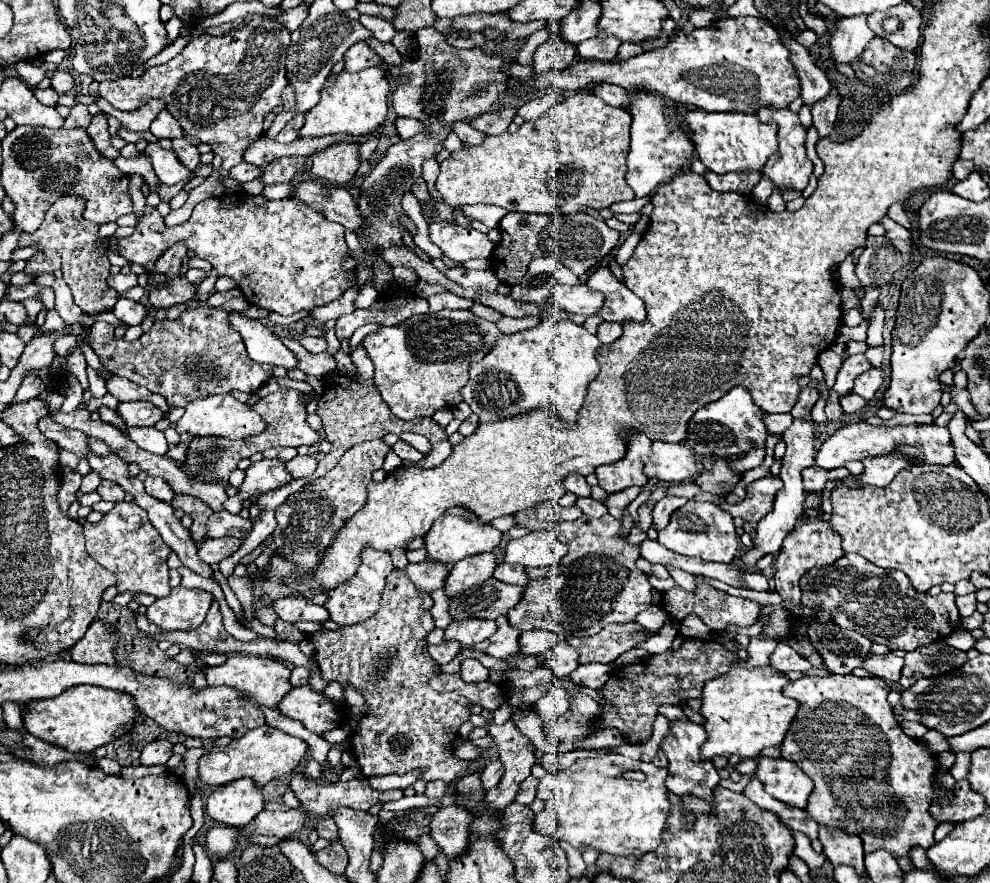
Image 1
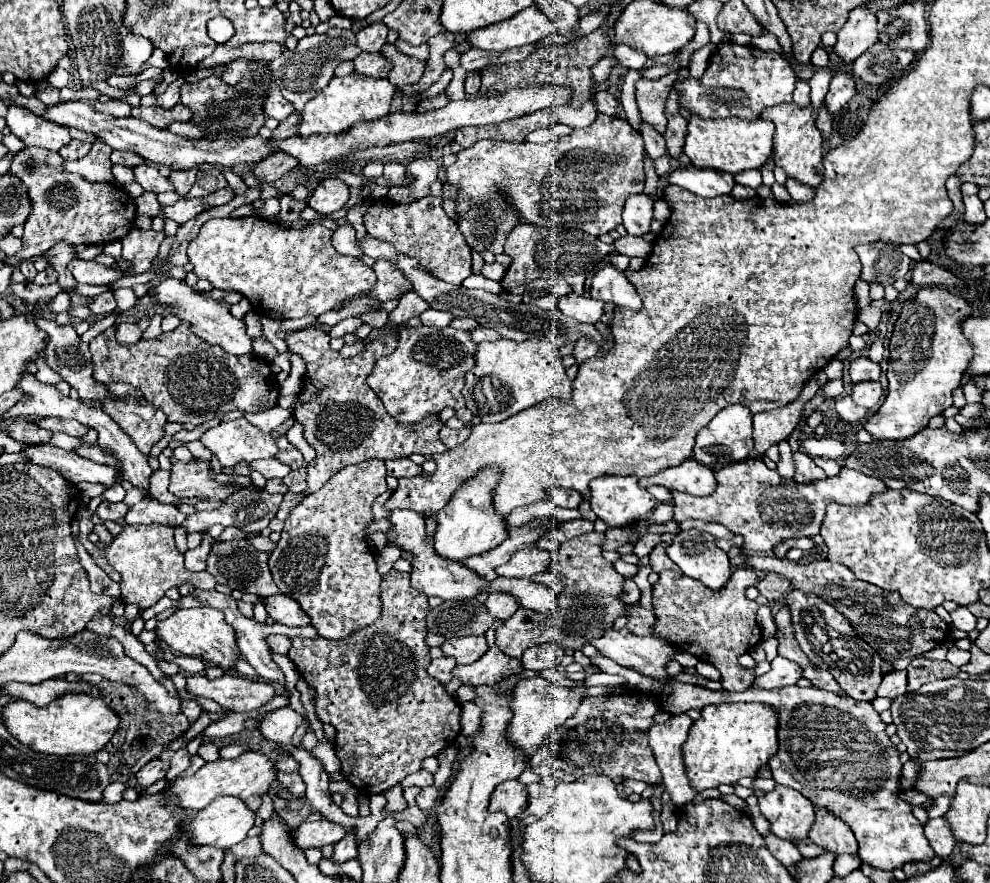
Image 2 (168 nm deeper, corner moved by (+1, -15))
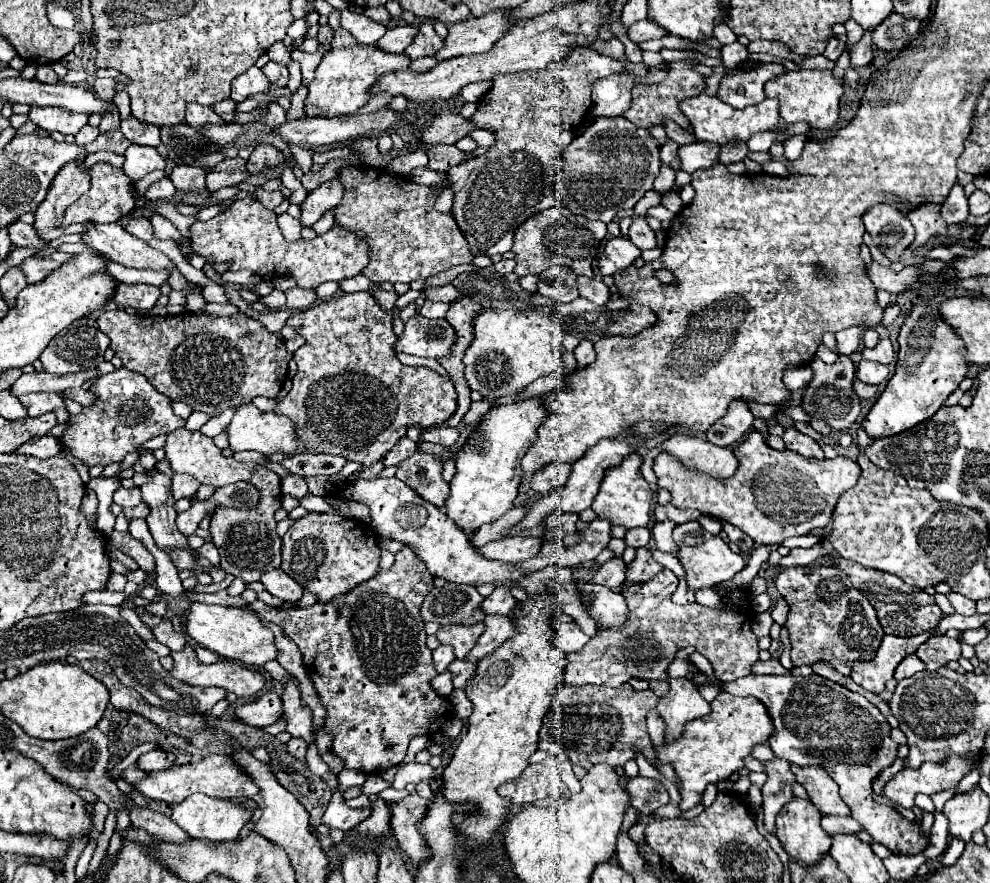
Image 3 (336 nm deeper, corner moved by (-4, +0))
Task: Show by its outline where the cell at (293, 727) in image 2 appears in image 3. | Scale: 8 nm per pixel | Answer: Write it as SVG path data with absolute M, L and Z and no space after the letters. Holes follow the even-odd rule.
M267 692L259 700L255 700L251 704L245 704L245 706L239 706L235 710L235 714L237 714L239 720L243 720L245 724L255 726L255 728L275 724L283 716L281 698L275 692Z

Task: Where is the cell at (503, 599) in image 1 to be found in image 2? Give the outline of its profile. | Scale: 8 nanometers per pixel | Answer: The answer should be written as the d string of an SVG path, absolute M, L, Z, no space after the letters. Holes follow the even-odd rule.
M478 599L444 601L426 615L426 627L430 633L442 637L464 637L464 635L484 635L496 619L488 615L484 603Z

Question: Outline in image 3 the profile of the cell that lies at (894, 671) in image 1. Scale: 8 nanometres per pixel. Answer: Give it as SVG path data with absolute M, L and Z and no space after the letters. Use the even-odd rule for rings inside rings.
M911 654L911 656L907 656L907 658L897 666L897 670L895 670L895 680L901 682L901 680L913 676L913 674L919 672L919 670L923 670L923 662L921 662L915 654Z

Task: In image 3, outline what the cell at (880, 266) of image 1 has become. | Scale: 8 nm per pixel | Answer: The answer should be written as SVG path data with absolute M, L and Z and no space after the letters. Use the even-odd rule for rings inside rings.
M883 204L865 212L863 224L873 238L873 244L891 260L899 262L905 248L915 240L915 228L895 208Z

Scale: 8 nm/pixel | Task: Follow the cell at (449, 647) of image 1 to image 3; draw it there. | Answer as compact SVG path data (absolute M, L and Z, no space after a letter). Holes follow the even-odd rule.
M439 646L433 650L433 664L439 672L447 672L447 666L451 664L453 660L453 648L451 646Z

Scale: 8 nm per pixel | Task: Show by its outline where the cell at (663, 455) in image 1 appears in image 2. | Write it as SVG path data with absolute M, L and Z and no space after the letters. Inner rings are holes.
M686 459L682 465L678 467L670 467L664 469L652 477L644 477L640 479L642 487L650 487L650 485L660 485L672 491L682 491L682 493L690 493L696 497L706 497L714 491L716 487L716 477L714 471L694 459Z

